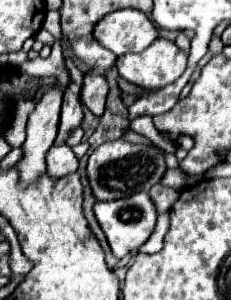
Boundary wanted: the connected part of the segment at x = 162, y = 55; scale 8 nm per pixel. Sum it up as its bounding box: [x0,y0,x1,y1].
[117,39,187,89]

